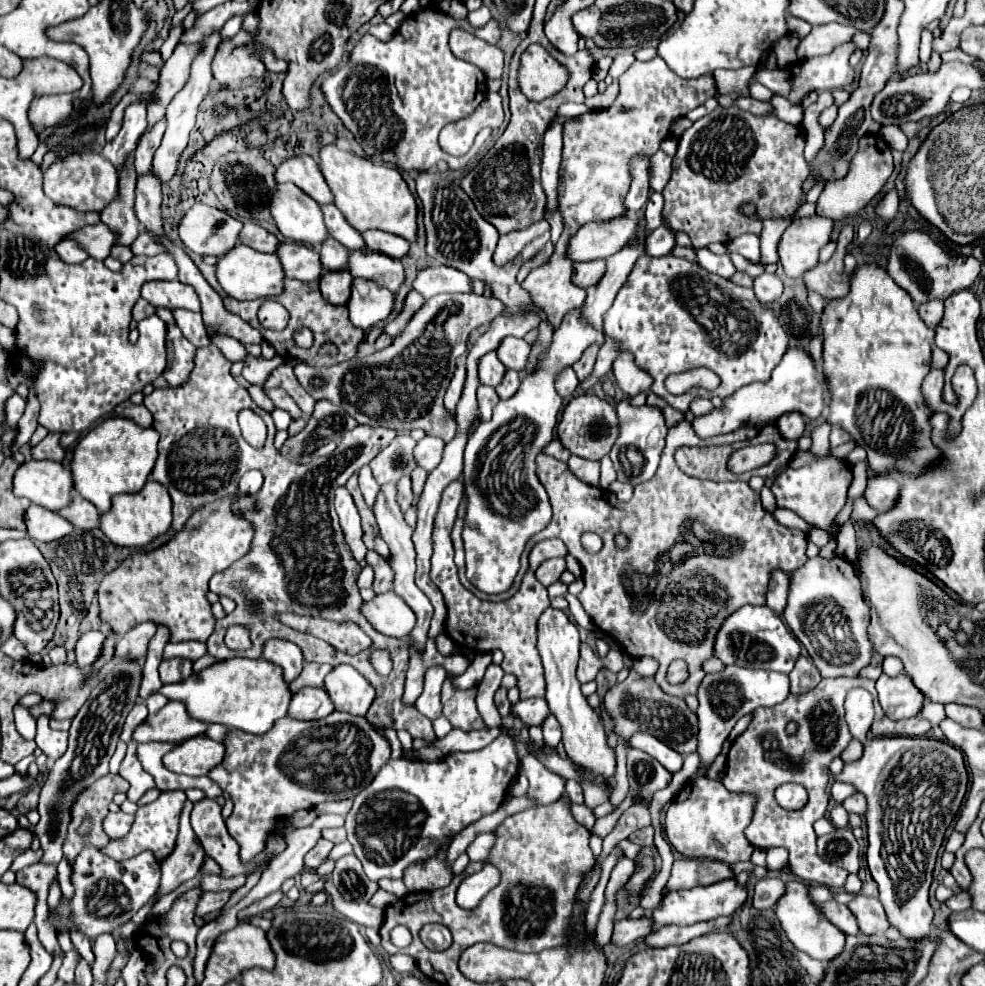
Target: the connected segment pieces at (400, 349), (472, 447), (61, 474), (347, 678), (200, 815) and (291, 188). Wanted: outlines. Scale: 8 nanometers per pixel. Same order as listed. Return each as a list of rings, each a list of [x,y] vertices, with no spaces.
[[[476,293],[436,295],[412,315],[408,325],[394,337],[392,345],[364,359],[350,359],[332,367],[312,367],[300,363],[294,373],[300,385],[316,399],[328,399],[342,407],[360,425],[382,425],[396,431],[422,429],[448,443],[456,435],[456,417],[444,403],[444,391],[456,369],[456,357],[466,351],[466,335],[480,325],[490,323],[504,311],[504,304],[494,297]]]
[[[580,309],[568,311],[560,327],[554,331],[552,347],[540,357],[540,367],[536,369],[536,373],[522,381],[514,397],[500,401],[494,407],[492,419],[480,421],[476,431],[468,437],[468,445],[464,451],[464,489],[468,493],[468,511],[466,511],[462,539],[466,549],[466,577],[472,585],[476,585],[484,593],[504,593],[510,589],[520,569],[520,555],[524,551],[526,541],[550,523],[552,509],[546,489],[536,479],[534,459],[552,441],[558,423],[556,417],[562,407],[562,397],[554,389],[554,377],[558,375],[558,371],[580,359],[582,351],[594,343],[604,345],[604,335],[600,331],[592,331],[588,323],[580,323]]]
[[[26,461],[14,473],[14,491],[34,505],[58,511],[70,503],[72,475],[56,461]]]
[[[350,665],[334,667],[324,679],[324,689],[328,689],[328,697],[332,699],[334,707],[338,711],[346,711],[350,715],[366,715],[366,711],[374,699],[374,687]]]
[[[204,797],[202,801],[194,803],[190,819],[192,829],[200,839],[206,855],[220,865],[222,877],[248,875],[254,869],[260,869],[262,863],[274,859],[274,855],[262,851],[260,855],[256,855],[256,859],[252,859],[252,863],[244,863],[240,859],[240,845],[230,837],[224,819],[220,815],[220,805],[214,799]]]
[[[292,183],[276,185],[270,199],[270,213],[286,239],[304,245],[320,245],[328,237],[320,205]]]

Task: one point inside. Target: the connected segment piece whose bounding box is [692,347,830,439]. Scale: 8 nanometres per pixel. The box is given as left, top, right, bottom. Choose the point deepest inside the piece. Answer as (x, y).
(796, 385)

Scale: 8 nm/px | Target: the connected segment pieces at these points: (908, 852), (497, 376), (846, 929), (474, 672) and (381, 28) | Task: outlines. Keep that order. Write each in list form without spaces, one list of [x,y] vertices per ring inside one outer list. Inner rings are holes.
[[[852,689],[846,697],[844,707],[846,723],[852,737],[864,743],[864,755],[858,761],[844,765],[842,773],[834,775],[834,781],[850,783],[866,797],[864,817],[868,827],[868,869],[878,883],[880,903],[888,915],[890,925],[898,929],[900,935],[906,939],[926,939],[930,935],[930,925],[934,917],[934,911],[928,903],[928,887],[932,883],[936,853],[968,789],[968,771],[964,765],[964,757],[950,743],[926,737],[878,737],[868,741],[866,733],[871,727],[875,712],[872,695],[866,689]]]
[[[490,351],[488,355],[484,355],[478,363],[478,371],[480,371],[480,383],[482,385],[492,385],[496,387],[504,373],[506,373],[506,367],[500,363],[500,359],[496,357],[496,351]]]
[[[826,901],[826,903],[816,903],[816,907],[844,935],[858,935],[860,933],[856,919],[852,919],[852,913],[844,905],[838,905],[836,901]]]
[[[478,653],[476,659],[472,661],[472,665],[466,669],[466,673],[452,681],[452,687],[456,687],[456,689],[472,689],[474,685],[478,685],[482,681],[482,677],[484,677],[490,663],[492,663],[490,653]]]
[[[380,23],[380,25],[374,25],[374,27],[370,27],[370,33],[372,33],[374,37],[378,37],[380,41],[388,41],[388,39],[392,39],[392,35],[394,35],[394,29],[390,29],[386,23]]]

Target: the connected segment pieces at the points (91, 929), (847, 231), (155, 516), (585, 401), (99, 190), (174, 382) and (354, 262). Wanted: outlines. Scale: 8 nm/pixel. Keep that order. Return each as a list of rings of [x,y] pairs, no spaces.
[[[86,847],[80,851],[72,865],[70,883],[74,887],[72,899],[60,899],[60,915],[50,909],[48,923],[56,929],[56,933],[72,933],[78,931],[84,937],[96,937],[102,933],[112,933],[120,925],[132,919],[132,915],[144,907],[150,897],[158,891],[160,883],[160,865],[156,863],[150,851],[144,851],[126,861],[114,861],[100,853],[96,847]]]
[[[845,225],[839,235],[837,249],[834,255],[828,259],[828,263],[818,263],[816,267],[808,269],[804,273],[804,285],[808,291],[816,291],[826,299],[834,297],[844,297],[850,291],[848,285],[848,273],[844,271],[844,255],[846,255],[847,245],[854,237],[854,228]]]
[[[148,479],[146,487],[136,495],[116,495],[110,511],[100,515],[100,531],[120,547],[144,547],[160,533],[166,533],[172,523],[172,501],[168,491],[160,487],[154,479]]]
[[[578,395],[574,397],[564,413],[562,413],[562,419],[558,423],[558,439],[560,443],[572,453],[572,455],[578,455],[578,457],[584,457],[584,459],[602,459],[604,455],[610,453],[610,447],[614,443],[618,435],[618,419],[616,419],[616,407],[610,405],[608,401],[596,397],[596,395]]]
[[[84,151],[80,155],[72,155],[60,163],[54,163],[44,173],[44,193],[56,205],[68,205],[76,211],[96,211],[100,213],[112,199],[116,199],[116,169],[98,153]]]
[[[176,325],[168,327],[166,345],[168,345],[168,365],[162,375],[170,387],[180,387],[180,383],[188,381],[194,355],[196,355],[196,347],[180,333]]]
[[[368,249],[352,251],[348,259],[348,269],[354,277],[372,279],[380,287],[396,291],[404,281],[402,263],[398,259],[390,259],[388,255],[380,255]]]

